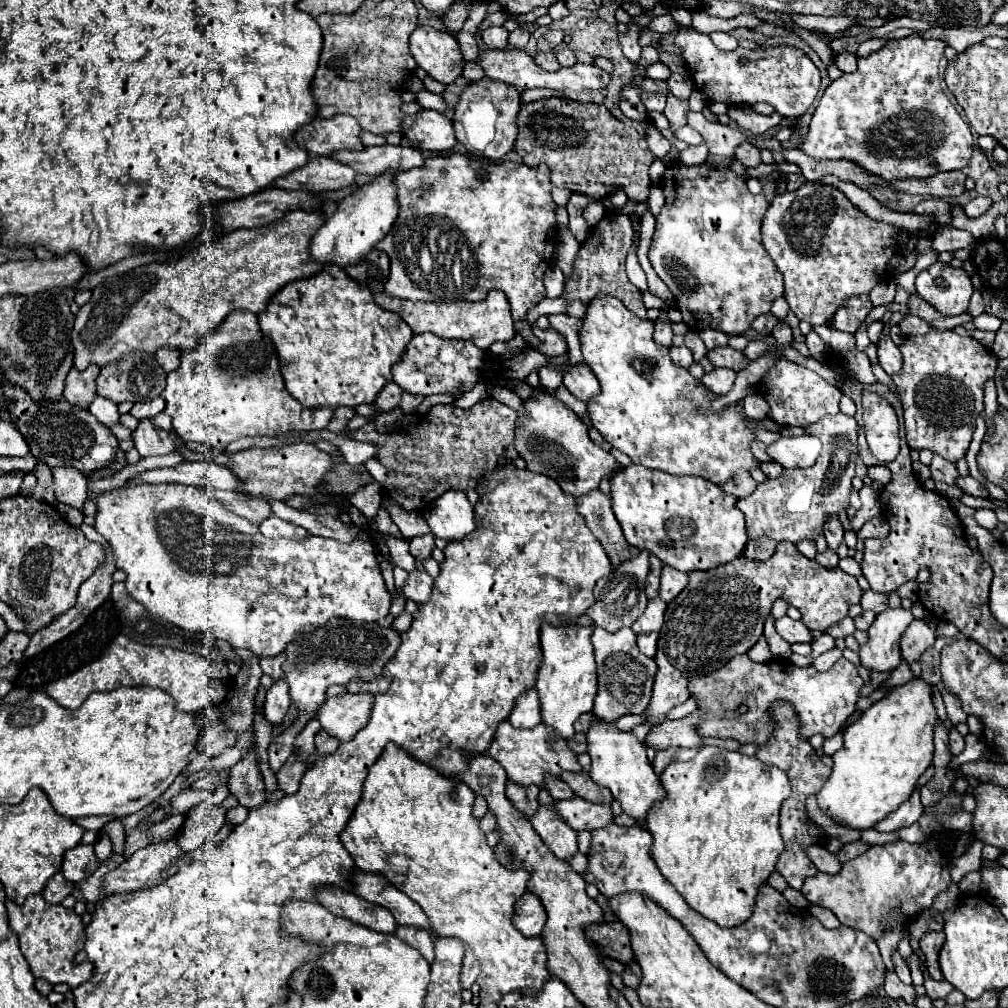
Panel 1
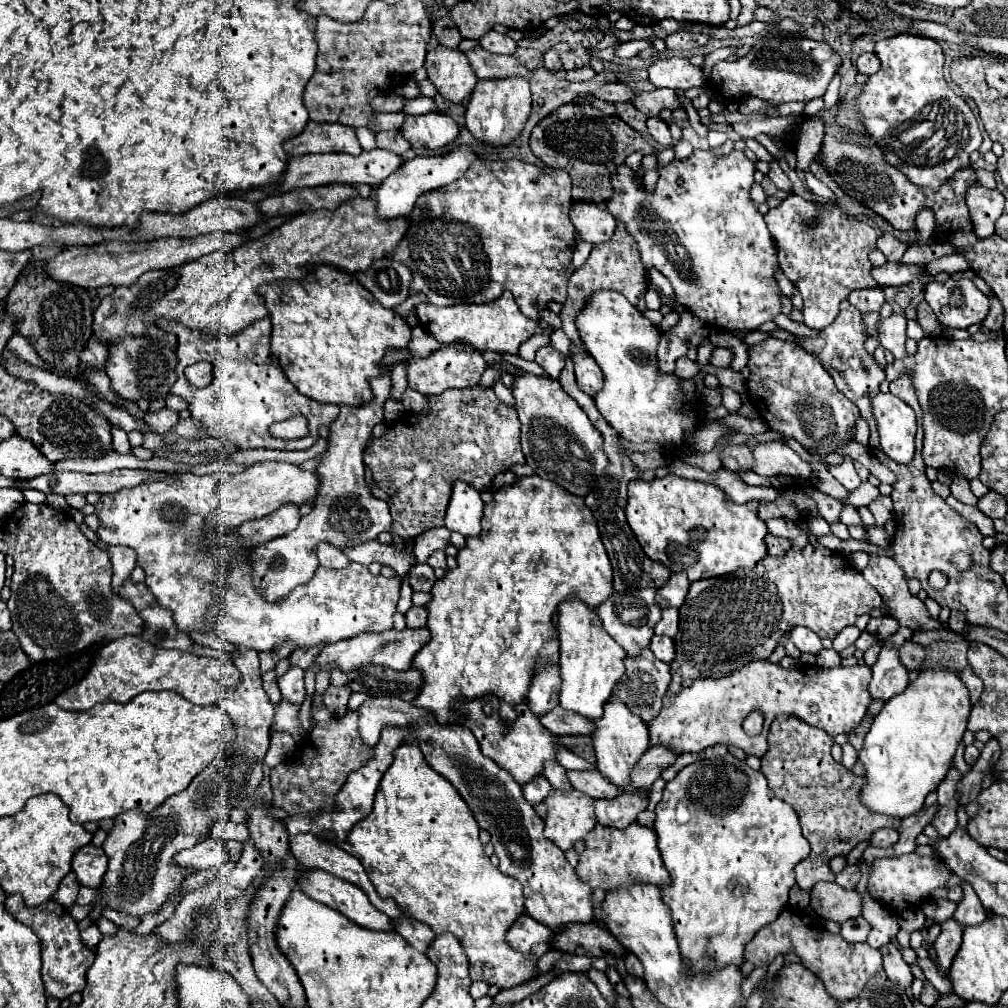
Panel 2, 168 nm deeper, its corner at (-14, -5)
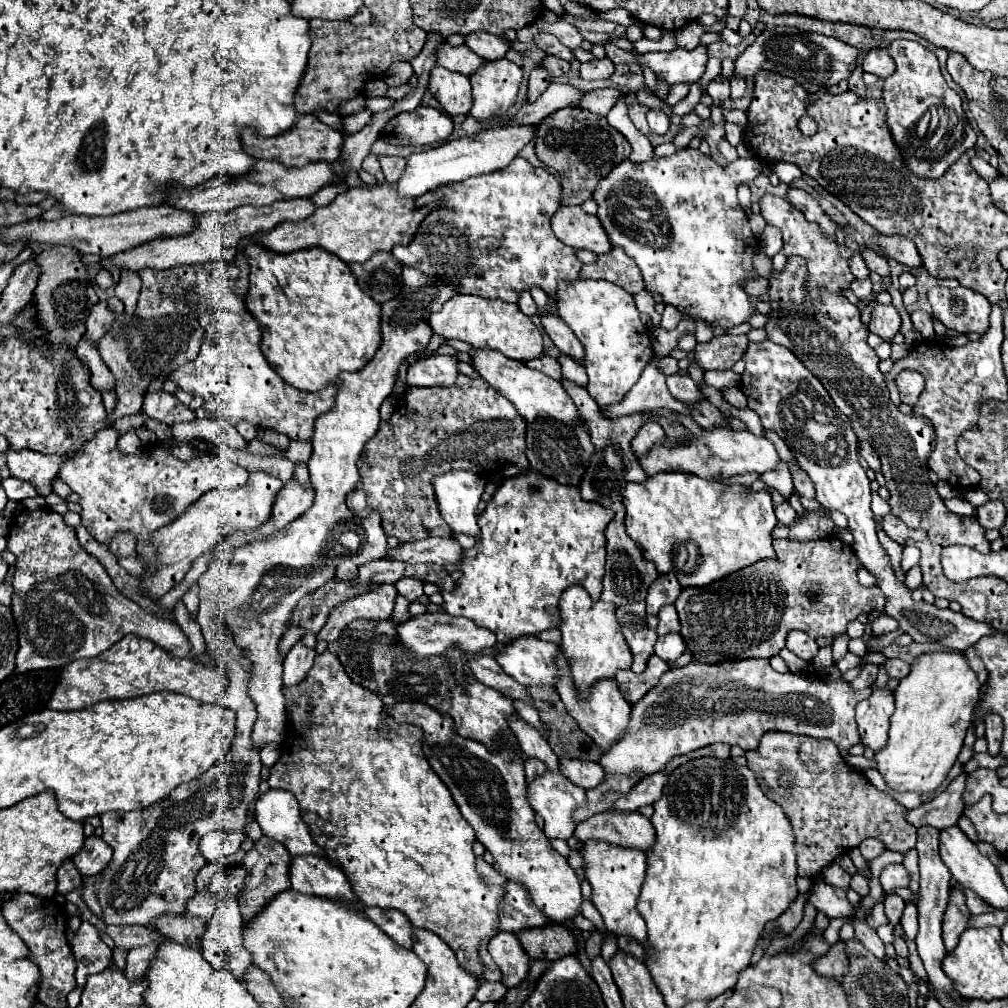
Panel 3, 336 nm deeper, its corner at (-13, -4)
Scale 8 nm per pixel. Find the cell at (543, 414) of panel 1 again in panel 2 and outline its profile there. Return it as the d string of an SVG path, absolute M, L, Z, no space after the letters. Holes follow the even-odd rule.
M517 375L511 387L515 397L515 409L521 421L521 447L527 465L535 475L555 481L573 495L585 497L591 491L595 479L603 475L607 467L607 455L603 453L603 437L591 425L583 409L563 391L563 387L549 377ZM587 467L587 469L579 469Z

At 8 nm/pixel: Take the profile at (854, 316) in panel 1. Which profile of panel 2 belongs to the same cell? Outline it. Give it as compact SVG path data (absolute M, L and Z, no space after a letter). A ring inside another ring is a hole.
M873 287L873 289L859 289L853 291L849 297L849 303L855 305L861 313L871 313L871 311L879 311L881 305L885 303L883 297L883 289L881 287Z

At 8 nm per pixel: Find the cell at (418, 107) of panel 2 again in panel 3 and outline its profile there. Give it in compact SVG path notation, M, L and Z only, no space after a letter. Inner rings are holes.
M366 98L366 110L370 112L384 112L396 104L392 98Z

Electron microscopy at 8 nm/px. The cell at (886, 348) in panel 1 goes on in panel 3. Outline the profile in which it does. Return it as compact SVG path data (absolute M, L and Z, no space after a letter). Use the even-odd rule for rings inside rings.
M876 304L868 328L870 328L870 332L878 334L882 340L892 342L892 338L900 332L900 324L902 324L902 318L900 318L898 310L894 310L892 304L888 304L888 306Z

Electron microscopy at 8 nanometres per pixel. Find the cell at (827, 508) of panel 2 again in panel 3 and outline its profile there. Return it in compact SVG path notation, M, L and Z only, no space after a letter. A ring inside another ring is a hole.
M790 464L790 472L792 472L792 480L794 480L794 488L800 496L806 496L806 498L814 498L816 496L816 490L814 490L814 484L812 480L808 478L808 474L798 468L796 464Z

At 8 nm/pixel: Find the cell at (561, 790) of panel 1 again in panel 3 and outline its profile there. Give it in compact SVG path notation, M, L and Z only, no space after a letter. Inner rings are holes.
M514 718L514 722L510 722L510 726L514 726L514 734L518 734L518 742L528 758L534 756L534 758L542 760L550 772L558 772L558 768L560 768L558 756L552 752L550 744L528 722L524 722L524 720L518 722L518 718Z

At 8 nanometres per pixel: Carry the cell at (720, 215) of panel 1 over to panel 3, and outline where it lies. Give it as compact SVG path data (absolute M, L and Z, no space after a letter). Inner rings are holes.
M684 148L666 158L650 158L646 162L620 162L608 176L604 176L594 190L594 200L598 202L598 218L606 228L610 242L622 246L624 252L636 262L644 276L648 292L658 292L664 304L676 306L680 312L702 318L708 324L720 328L734 328L748 322L756 312L744 284L758 276L754 268L754 254L758 250L758 240L750 230L749 219L744 214L736 198L736 190L744 180L754 180L760 172L760 162L754 158L738 158L720 166L712 156L700 150ZM690 188L690 204L682 200L682 190Z

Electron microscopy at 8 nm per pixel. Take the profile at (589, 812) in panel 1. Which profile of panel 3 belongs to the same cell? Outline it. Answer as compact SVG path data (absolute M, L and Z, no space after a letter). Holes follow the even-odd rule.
M658 772L658 774L642 778L626 796L622 796L614 802L612 810L634 812L642 806L650 806L652 802L656 802L662 796L662 790L664 790L666 782L668 782L666 772Z

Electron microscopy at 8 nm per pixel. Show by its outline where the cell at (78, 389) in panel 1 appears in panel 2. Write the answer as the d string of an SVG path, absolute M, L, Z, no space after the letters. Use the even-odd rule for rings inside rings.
M91 335L91 339L87 341L87 349L79 355L81 363L87 365L87 367L99 367L99 369L105 369L105 361L107 361L107 345L105 343L99 343L99 339L95 335Z

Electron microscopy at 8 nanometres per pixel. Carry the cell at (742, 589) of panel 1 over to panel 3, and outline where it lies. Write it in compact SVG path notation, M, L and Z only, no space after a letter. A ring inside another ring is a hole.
M822 538L810 542L794 542L794 540L776 540L776 558L760 560L748 568L742 568L722 580L716 580L708 586L690 586L684 588L678 602L674 604L682 624L682 638L686 648L692 656L706 664L720 664L730 660L744 660L744 658L772 658L778 654L790 630L802 630L810 638L836 638L838 634L846 632L848 622L856 620L862 612L882 610L884 608L884 594L878 586L862 586L858 582L858 568L860 562L854 558L854 552L844 542L832 542L838 538ZM808 590L820 590L816 598L808 596Z

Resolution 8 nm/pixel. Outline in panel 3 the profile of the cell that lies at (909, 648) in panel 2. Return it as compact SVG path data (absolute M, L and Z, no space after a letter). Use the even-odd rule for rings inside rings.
M890 658L886 660L886 672L890 678L904 678L910 672L910 664L900 658Z

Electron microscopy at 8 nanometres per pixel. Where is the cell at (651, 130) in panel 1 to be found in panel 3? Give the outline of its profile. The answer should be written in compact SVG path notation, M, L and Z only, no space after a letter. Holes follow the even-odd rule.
M648 110L648 126L654 134L666 134L670 120L662 110Z

